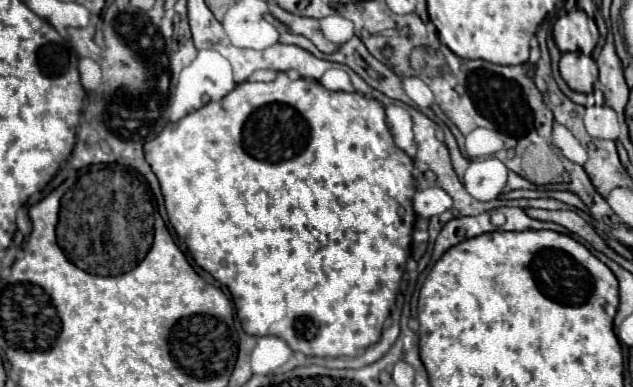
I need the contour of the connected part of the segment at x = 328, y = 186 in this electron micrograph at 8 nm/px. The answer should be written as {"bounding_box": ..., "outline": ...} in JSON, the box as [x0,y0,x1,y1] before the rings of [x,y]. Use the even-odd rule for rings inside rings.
{"bounding_box":[144,72,416,356],"outline":[[[280,72],[272,82],[242,82],[220,102],[208,102],[200,110],[186,114],[182,120],[168,124],[154,140],[144,144],[144,154],[160,182],[172,228],[190,248],[194,262],[230,290],[246,334],[278,336],[286,340],[294,352],[304,352],[306,356],[356,356],[360,350],[380,340],[384,320],[390,314],[398,284],[406,270],[412,226],[416,220],[412,212],[416,188],[412,184],[412,160],[406,152],[396,148],[386,124],[384,108],[378,100],[366,100],[358,92],[332,92],[318,82],[290,78],[286,72]]]}

